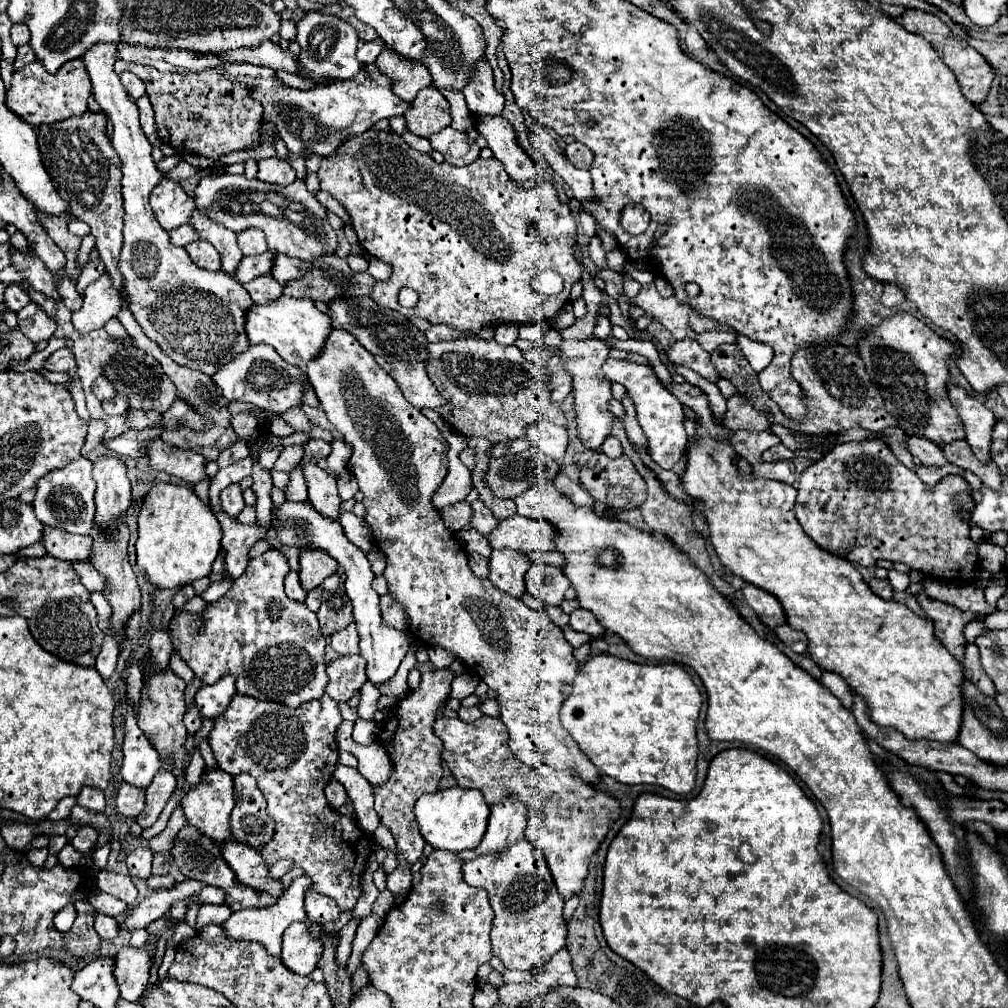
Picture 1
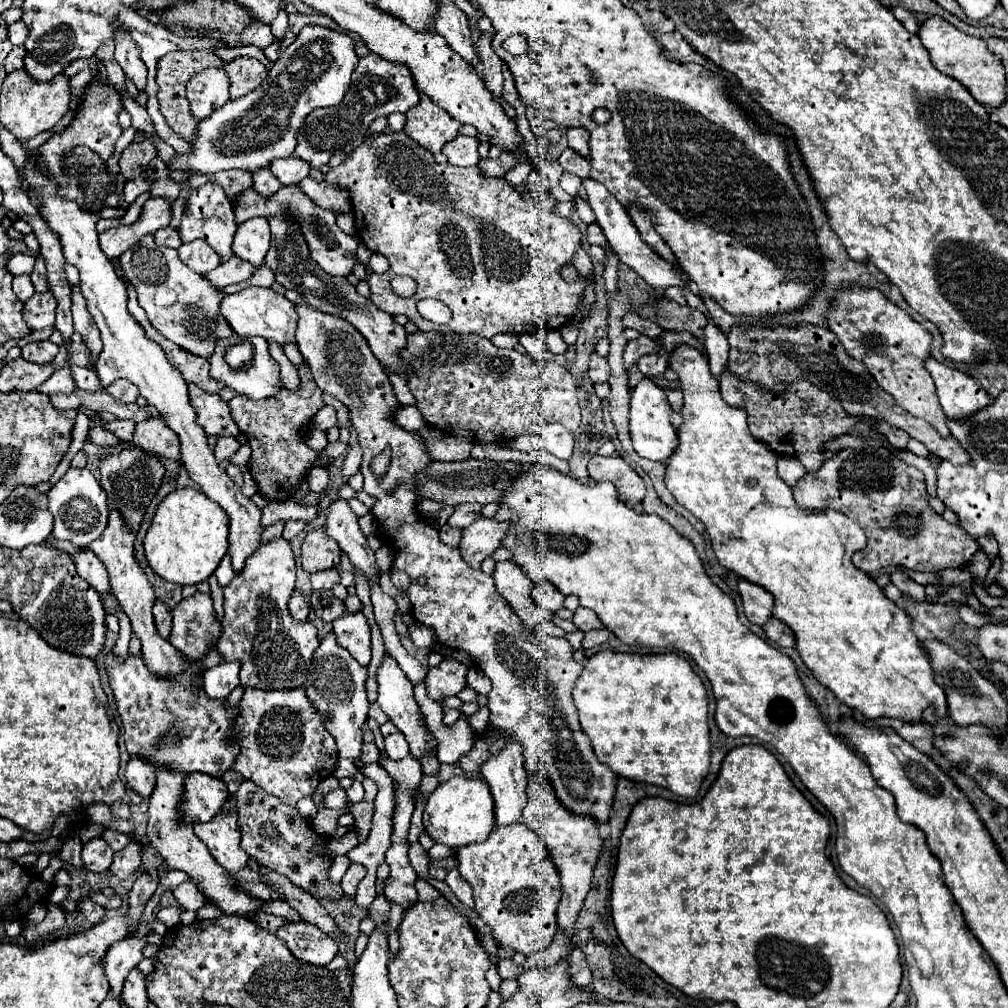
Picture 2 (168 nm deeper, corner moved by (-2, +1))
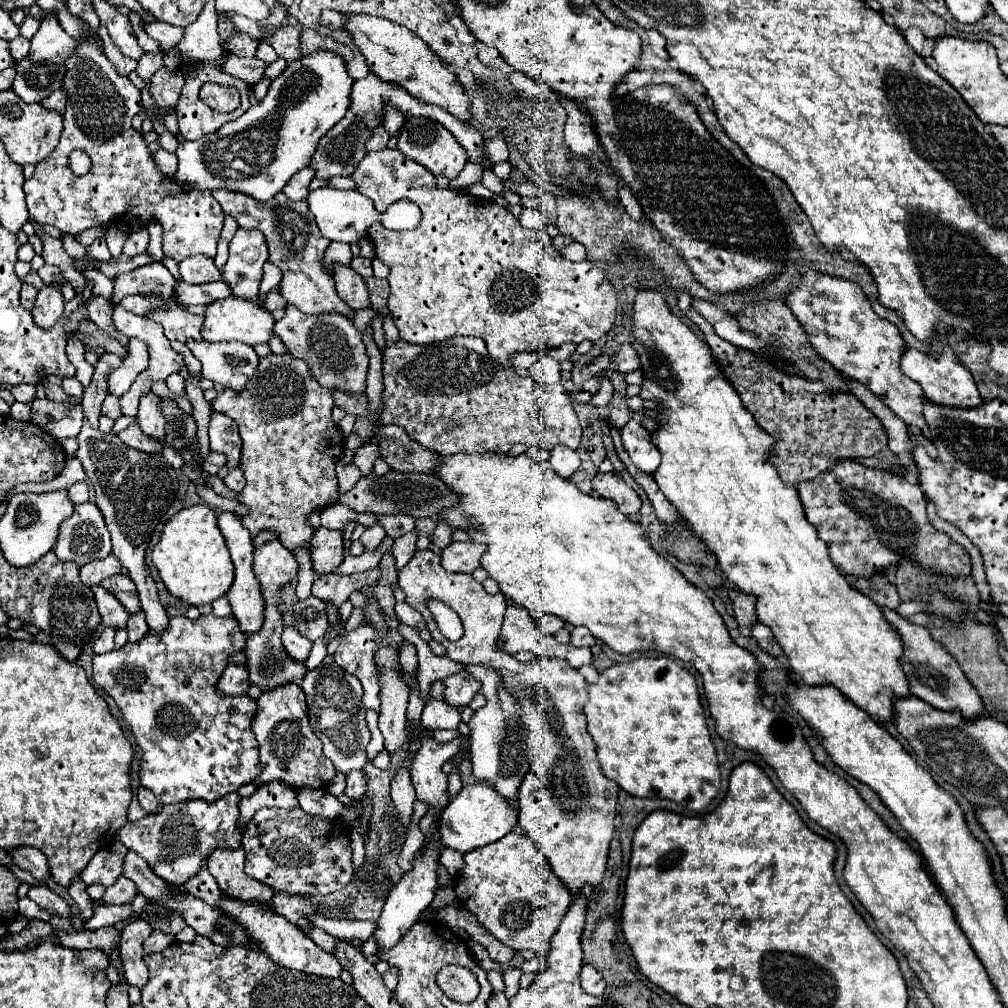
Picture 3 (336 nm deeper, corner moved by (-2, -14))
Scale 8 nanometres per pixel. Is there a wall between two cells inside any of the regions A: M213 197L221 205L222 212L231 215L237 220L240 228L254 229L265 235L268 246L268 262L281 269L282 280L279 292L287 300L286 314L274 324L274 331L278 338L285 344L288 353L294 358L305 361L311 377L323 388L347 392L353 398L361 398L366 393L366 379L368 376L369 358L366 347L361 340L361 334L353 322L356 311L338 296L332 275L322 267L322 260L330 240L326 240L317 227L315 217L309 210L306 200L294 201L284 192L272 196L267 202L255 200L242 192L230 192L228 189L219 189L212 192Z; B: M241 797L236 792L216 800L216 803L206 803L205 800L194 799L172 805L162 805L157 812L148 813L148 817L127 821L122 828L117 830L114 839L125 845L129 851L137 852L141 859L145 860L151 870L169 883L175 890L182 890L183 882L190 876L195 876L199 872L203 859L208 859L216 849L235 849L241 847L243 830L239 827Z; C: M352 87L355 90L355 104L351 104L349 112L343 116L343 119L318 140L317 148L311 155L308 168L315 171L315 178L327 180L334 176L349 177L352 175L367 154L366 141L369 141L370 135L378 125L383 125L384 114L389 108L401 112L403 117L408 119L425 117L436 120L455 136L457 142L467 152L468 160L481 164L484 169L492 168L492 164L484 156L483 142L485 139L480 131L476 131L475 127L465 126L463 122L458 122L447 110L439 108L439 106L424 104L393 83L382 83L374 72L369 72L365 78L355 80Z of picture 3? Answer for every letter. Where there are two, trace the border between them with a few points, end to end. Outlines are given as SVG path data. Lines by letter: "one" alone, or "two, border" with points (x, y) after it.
A: two, border (288, 305), (311, 314), (339, 313), (352, 321)
B: one
C: one

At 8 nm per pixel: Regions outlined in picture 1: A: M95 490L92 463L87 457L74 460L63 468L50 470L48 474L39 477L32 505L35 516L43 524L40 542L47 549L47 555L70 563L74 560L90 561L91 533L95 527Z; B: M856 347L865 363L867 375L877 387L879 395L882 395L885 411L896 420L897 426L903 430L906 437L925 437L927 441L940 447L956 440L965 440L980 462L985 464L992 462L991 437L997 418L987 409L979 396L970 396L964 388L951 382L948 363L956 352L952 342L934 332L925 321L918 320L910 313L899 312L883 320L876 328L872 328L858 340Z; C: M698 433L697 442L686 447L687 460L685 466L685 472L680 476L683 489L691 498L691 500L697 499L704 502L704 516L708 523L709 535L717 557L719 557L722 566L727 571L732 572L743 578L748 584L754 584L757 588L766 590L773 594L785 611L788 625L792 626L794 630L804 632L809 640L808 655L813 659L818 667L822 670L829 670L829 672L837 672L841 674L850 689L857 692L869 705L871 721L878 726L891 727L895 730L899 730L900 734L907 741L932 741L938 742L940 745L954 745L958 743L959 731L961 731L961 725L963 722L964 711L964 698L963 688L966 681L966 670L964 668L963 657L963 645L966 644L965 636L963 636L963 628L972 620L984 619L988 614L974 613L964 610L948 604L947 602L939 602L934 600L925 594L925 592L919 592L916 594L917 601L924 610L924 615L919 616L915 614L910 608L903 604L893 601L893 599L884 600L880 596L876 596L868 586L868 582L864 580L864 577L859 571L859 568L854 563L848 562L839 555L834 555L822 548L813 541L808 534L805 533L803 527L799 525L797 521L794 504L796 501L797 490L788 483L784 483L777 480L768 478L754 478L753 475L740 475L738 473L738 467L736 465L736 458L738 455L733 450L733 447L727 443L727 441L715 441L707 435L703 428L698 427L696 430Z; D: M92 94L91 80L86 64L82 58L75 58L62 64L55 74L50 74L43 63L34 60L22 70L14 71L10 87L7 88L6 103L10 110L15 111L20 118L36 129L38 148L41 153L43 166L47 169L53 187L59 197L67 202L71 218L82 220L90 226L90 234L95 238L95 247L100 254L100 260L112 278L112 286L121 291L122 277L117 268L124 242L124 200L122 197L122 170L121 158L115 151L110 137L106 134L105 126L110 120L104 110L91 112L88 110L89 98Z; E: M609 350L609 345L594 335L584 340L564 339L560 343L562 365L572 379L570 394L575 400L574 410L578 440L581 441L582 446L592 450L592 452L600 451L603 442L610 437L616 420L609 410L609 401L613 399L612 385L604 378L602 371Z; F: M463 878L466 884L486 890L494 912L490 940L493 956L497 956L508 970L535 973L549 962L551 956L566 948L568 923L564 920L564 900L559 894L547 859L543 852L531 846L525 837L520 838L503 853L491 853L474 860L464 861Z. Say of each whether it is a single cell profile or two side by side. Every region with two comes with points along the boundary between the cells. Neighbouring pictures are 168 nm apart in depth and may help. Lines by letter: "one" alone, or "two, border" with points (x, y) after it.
A: two, border (43, 524), (54, 525), (75, 534), (90, 535)
B: two, border (950, 381), (946, 385), (948, 397), (964, 426), (964, 439)
C: two, border (923, 616), (928, 617), (932, 621), (935, 634), (962, 663)
D: two, border (87, 110), (79, 115), (73, 115), (51, 123), (40, 123), (35, 128)
E: one
F: one

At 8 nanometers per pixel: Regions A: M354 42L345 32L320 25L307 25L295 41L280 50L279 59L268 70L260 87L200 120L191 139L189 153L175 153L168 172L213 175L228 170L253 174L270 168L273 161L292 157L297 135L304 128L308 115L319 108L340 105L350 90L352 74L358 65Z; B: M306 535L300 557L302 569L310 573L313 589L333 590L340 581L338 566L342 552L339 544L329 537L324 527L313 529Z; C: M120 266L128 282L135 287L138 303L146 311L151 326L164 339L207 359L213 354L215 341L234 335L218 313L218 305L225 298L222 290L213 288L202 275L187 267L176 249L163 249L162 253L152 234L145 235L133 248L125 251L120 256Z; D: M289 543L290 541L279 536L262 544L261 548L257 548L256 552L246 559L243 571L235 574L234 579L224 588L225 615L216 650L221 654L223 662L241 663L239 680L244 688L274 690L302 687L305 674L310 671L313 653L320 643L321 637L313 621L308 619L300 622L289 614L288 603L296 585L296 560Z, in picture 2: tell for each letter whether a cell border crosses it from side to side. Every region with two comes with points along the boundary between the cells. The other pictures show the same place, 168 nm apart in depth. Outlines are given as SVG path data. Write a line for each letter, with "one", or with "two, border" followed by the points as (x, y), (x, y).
A: one
B: two, border (337, 567), (333, 566), (323, 570), (315, 570), (310, 574)
C: one
D: one

